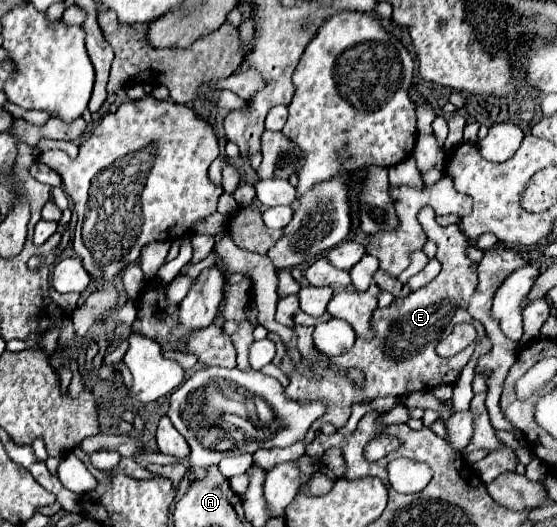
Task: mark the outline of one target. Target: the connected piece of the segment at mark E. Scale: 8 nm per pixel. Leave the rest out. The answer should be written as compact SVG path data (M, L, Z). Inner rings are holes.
M423 208L419 212L419 222L421 222L427 238L437 244L437 256L439 256L439 262L443 266L441 272L437 274L435 280L431 280L427 286L411 292L407 298L395 298L391 308L377 308L373 318L371 318L373 338L371 340L357 338L355 346L351 350L347 350L339 356L327 356L329 366L323 368L317 362L301 358L301 364L309 366L317 374L317 380L301 376L299 370L293 368L291 384L285 388L285 394L287 394L287 398L301 400L301 402L323 398L325 404L327 404L327 414L323 418L319 418L309 428L303 442L297 442L289 448L257 450L253 454L253 462L259 464L263 470L271 470L271 466L277 466L281 462L289 462L289 460L295 460L295 458L303 456L307 444L311 444L315 434L321 430L321 424L329 422L335 428L343 428L347 424L349 416L351 416L353 404L375 400L379 396L401 398L401 396L411 394L413 390L431 390L439 384L453 384L459 378L459 374L461 374L463 366L469 362L477 342L485 336L483 324L473 320L467 312L469 298L471 298L471 294L475 292L475 286L477 286L475 264L467 258L469 240L467 240L467 236L461 234L457 224L449 224L449 226L437 224L435 212L431 208ZM467 260L469 260L469 272L467 272L467 268L463 270L463 266L467 266L465 264ZM457 322L473 324L479 338L471 346L461 351L461 354L451 356L451 358L439 358L435 354L435 346L443 340L443 336L447 336L453 330L453 326ZM349 368L359 368L365 374L363 386L355 386L347 378Z

